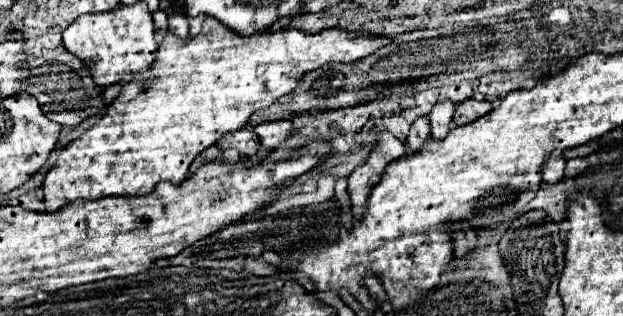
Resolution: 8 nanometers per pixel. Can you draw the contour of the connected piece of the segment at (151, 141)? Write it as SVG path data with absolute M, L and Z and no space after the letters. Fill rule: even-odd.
M206 17L202 31L198 35L188 35L186 39L166 33L160 49L158 61L154 63L156 77L148 89L142 89L142 81L130 81L122 85L120 95L108 107L104 117L88 129L80 139L72 141L60 151L58 161L46 173L42 183L46 211L60 211L70 197L106 197L106 195L148 195L160 181L170 181L180 185L192 161L210 145L214 145L224 133L242 129L250 115L258 109L270 107L282 95L292 93L302 77L310 71L324 67L326 63L354 63L378 51L380 47L392 43L388 37L378 37L374 33L352 33L346 29L322 29L318 33L302 33L298 29L260 29L252 35L238 35L218 19Z

